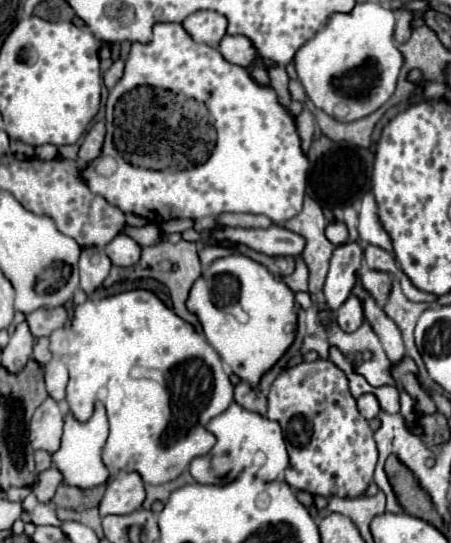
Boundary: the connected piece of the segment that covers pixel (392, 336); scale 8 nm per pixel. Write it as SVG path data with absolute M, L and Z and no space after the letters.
M356 285L354 295L358 295L364 301L364 315L370 321L370 325L374 327L376 335L380 337L388 359L392 363L400 363L406 355L406 349L404 349L404 341L402 341L402 335L400 335L400 329L396 327L396 323L386 317L386 313L372 301L372 297L360 285Z

